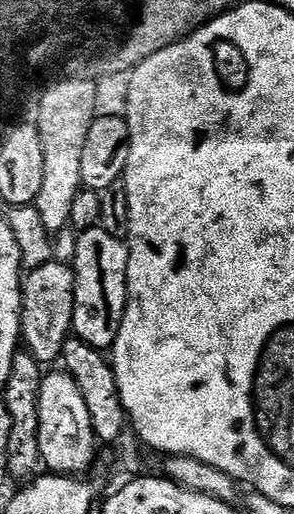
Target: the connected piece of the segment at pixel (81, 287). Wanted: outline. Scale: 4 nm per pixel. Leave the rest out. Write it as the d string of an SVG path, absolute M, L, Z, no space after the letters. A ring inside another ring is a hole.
M104 227L84 229L78 234L79 242L75 245L75 322L73 333L76 338L100 351L112 348L123 326L123 317L127 314L127 269L130 267L131 250L128 242L114 237Z

